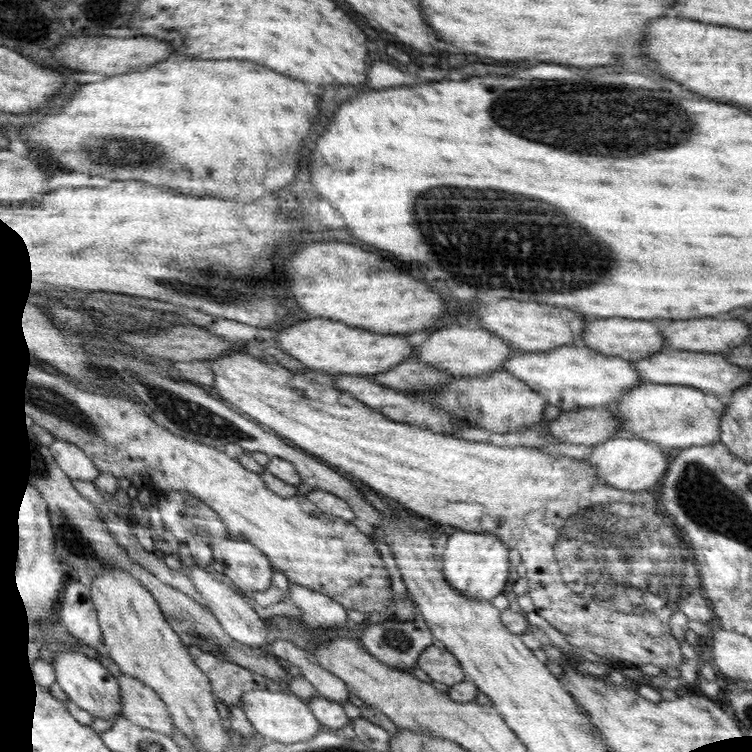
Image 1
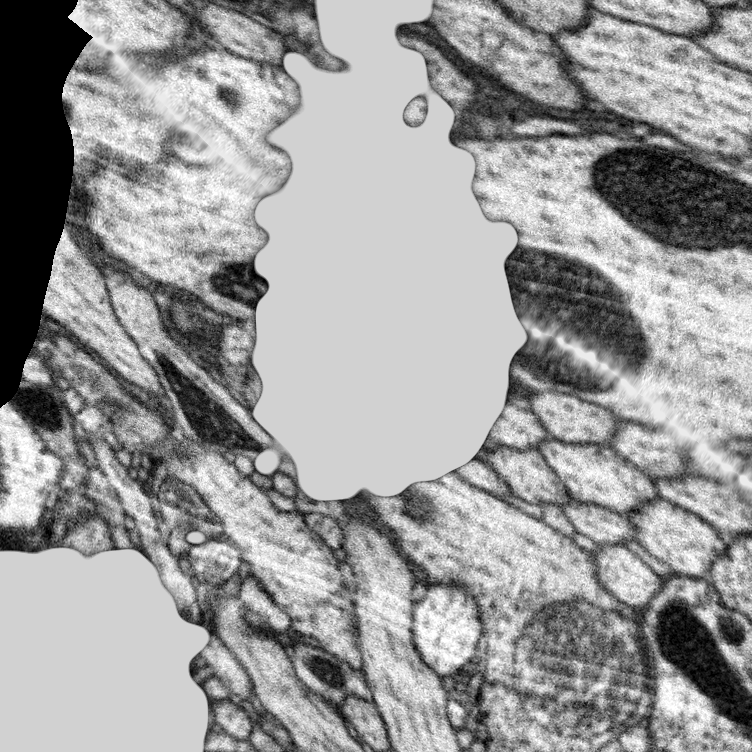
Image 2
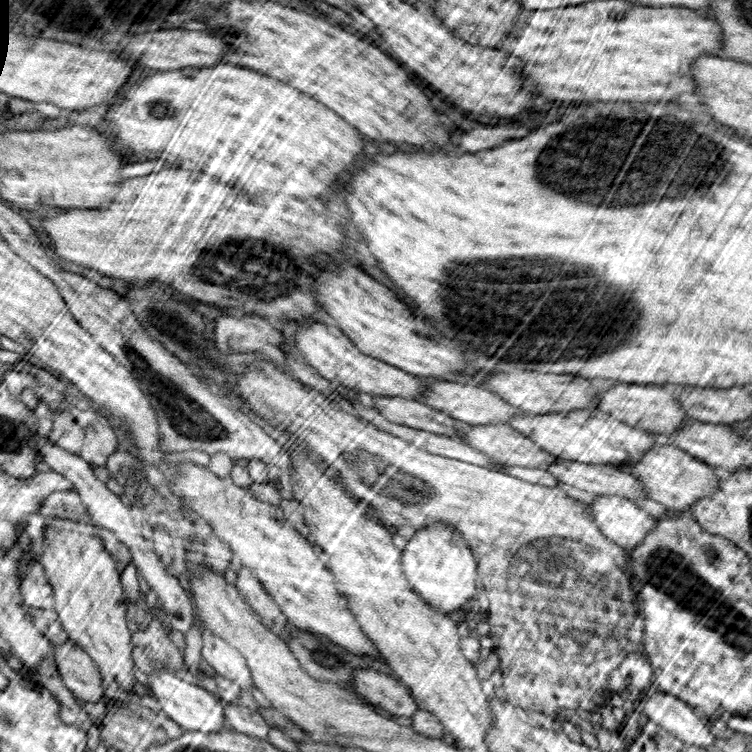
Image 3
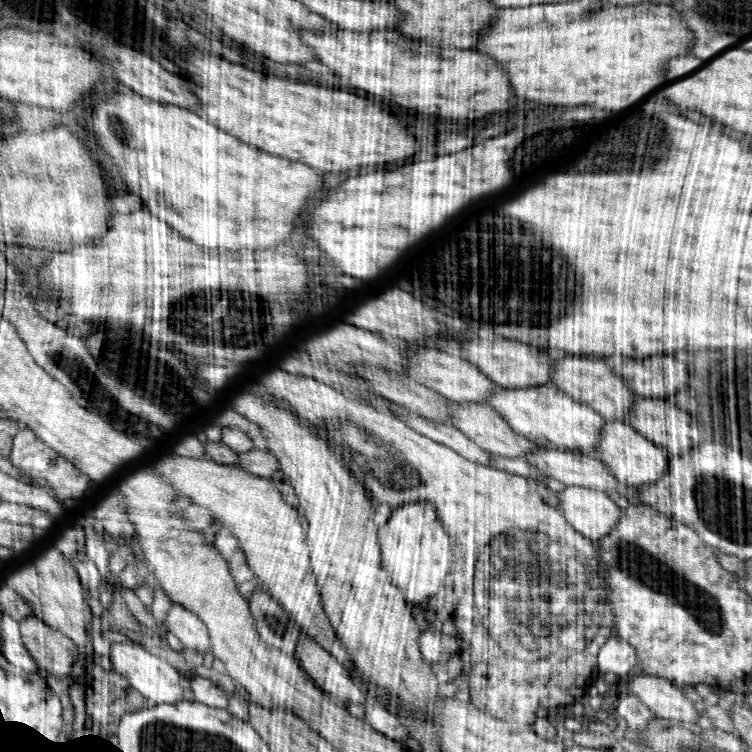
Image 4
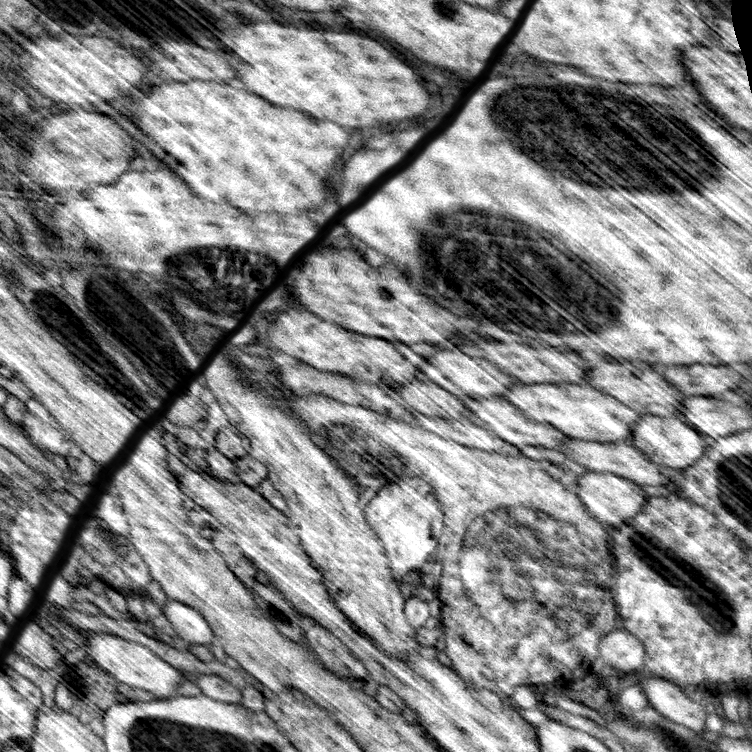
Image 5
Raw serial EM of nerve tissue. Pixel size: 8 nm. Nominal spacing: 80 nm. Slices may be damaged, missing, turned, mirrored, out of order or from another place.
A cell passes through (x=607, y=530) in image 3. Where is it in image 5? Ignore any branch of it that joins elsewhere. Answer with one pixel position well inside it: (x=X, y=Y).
(x=612, y=499)

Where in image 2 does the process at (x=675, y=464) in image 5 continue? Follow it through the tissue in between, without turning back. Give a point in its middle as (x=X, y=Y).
(x=687, y=544)

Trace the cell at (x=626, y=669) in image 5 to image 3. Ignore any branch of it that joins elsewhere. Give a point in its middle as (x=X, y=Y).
(x=636, y=670)

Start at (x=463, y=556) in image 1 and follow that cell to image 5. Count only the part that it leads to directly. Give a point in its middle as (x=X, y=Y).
(x=408, y=518)

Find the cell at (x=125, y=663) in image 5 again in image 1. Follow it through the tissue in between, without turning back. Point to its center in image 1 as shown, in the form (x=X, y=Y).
(x=282, y=717)

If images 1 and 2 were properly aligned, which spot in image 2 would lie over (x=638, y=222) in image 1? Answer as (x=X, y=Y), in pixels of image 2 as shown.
(x=667, y=314)

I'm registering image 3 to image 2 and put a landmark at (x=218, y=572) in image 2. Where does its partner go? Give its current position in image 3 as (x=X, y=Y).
(x=207, y=575)

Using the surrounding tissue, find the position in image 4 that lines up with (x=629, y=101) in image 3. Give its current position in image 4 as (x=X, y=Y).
(x=588, y=108)

